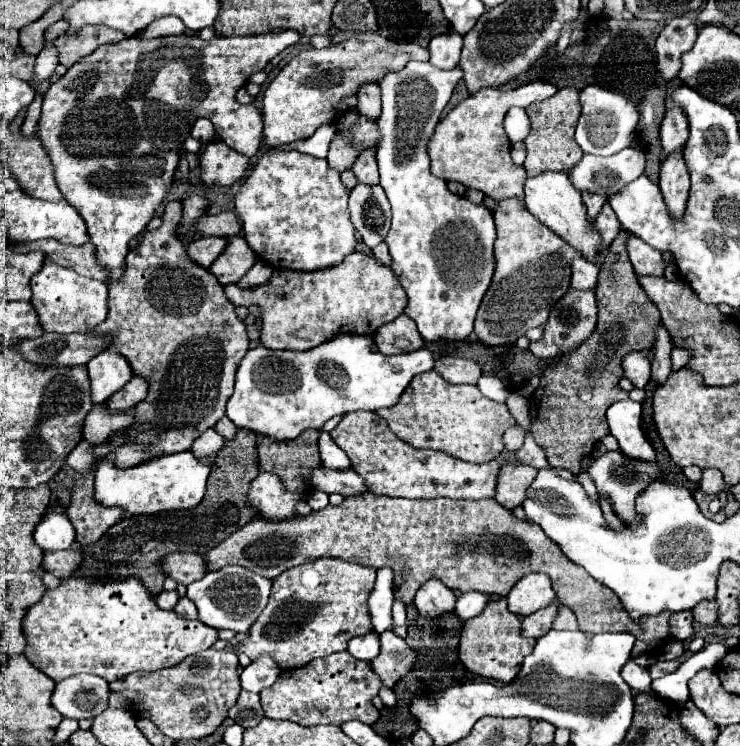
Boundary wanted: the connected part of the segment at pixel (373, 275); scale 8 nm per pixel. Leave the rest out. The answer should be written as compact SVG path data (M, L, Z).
M352 252L344 258L342 264L316 270L316 272L298 272L298 270L274 270L272 280L268 284L262 284L260 288L254 288L254 292L244 292L240 286L226 286L224 288L228 300L234 306L250 307L258 304L262 310L262 344L266 348L286 348L286 350L308 350L314 346L320 346L334 334L360 334L360 336L372 336L384 322L392 322L398 318L406 308L406 292L396 280L394 272L376 262L372 256L366 256L362 252Z

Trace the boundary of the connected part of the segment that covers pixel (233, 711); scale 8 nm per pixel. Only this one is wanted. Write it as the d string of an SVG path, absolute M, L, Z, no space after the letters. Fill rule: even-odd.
M242 690L236 704L230 708L228 716L240 724L242 728L252 728L256 726L262 718L264 718L264 712L262 712L262 706L260 706L260 698L258 694L252 694L252 692L246 692Z

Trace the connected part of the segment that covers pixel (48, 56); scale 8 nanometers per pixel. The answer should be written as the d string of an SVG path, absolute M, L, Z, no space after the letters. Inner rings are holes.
M46 46L38 56L36 56L36 66L34 66L34 78L36 80L46 80L54 74L54 68L58 66L56 62L56 48Z

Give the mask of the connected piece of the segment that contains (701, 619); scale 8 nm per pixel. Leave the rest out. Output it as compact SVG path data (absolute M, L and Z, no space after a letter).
M706 600L704 604L698 604L694 610L694 620L702 626L702 628L710 628L716 624L718 618L718 608L716 608L716 600Z

